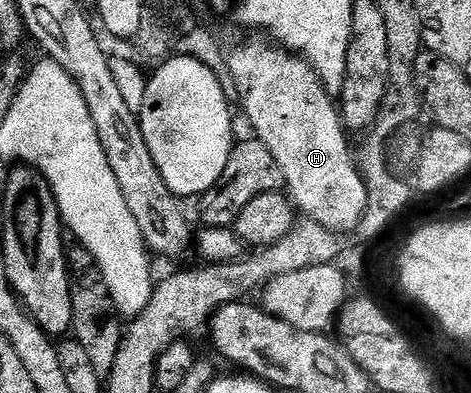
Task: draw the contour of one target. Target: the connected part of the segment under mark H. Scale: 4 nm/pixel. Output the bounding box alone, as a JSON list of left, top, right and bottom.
[227,38,369,233]

